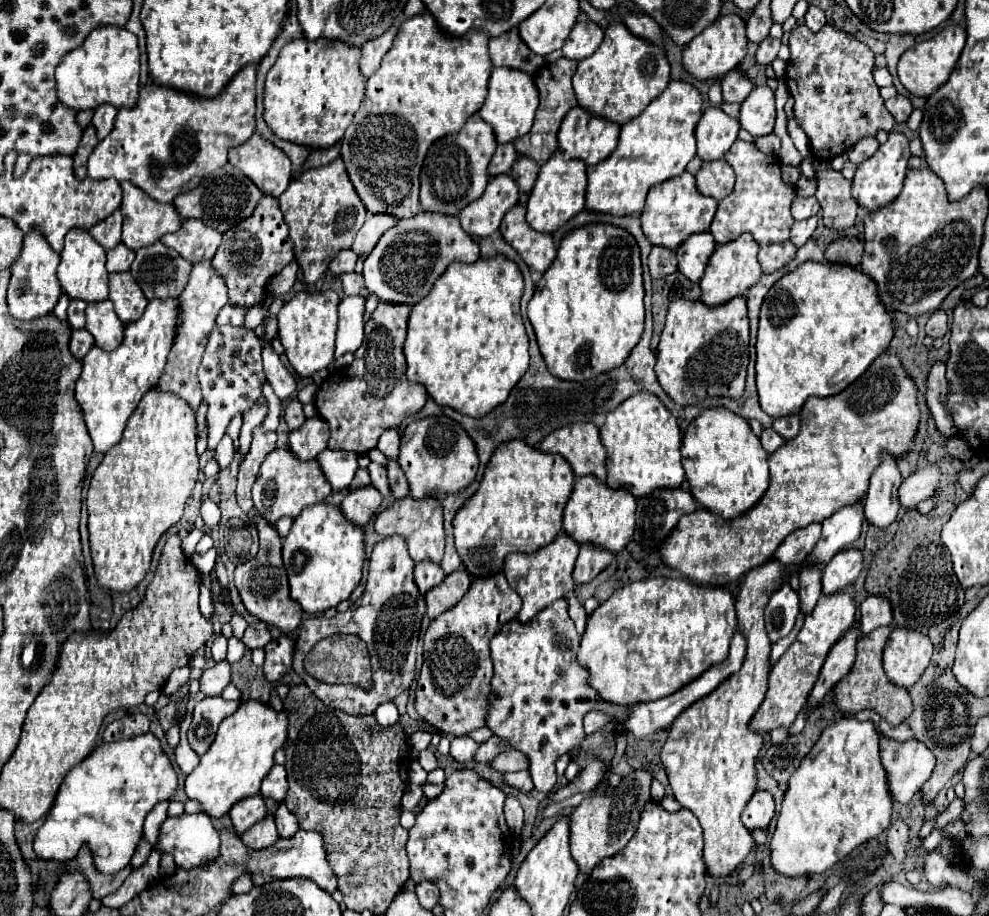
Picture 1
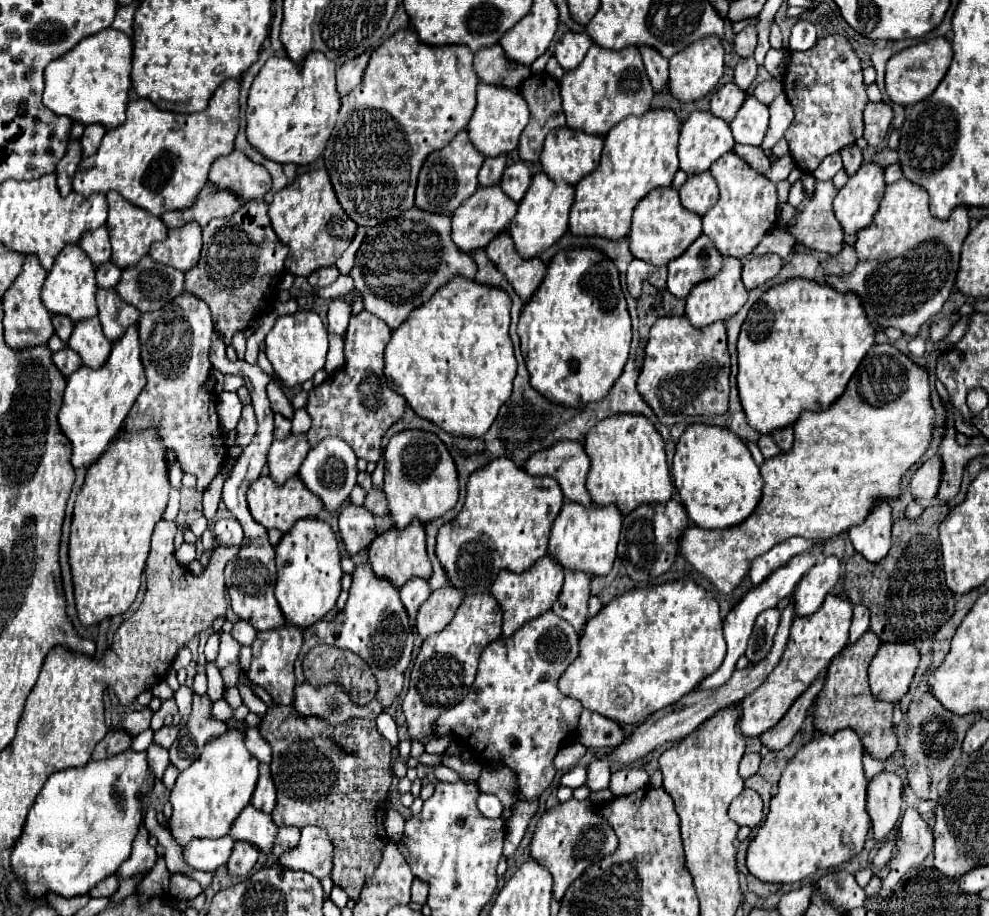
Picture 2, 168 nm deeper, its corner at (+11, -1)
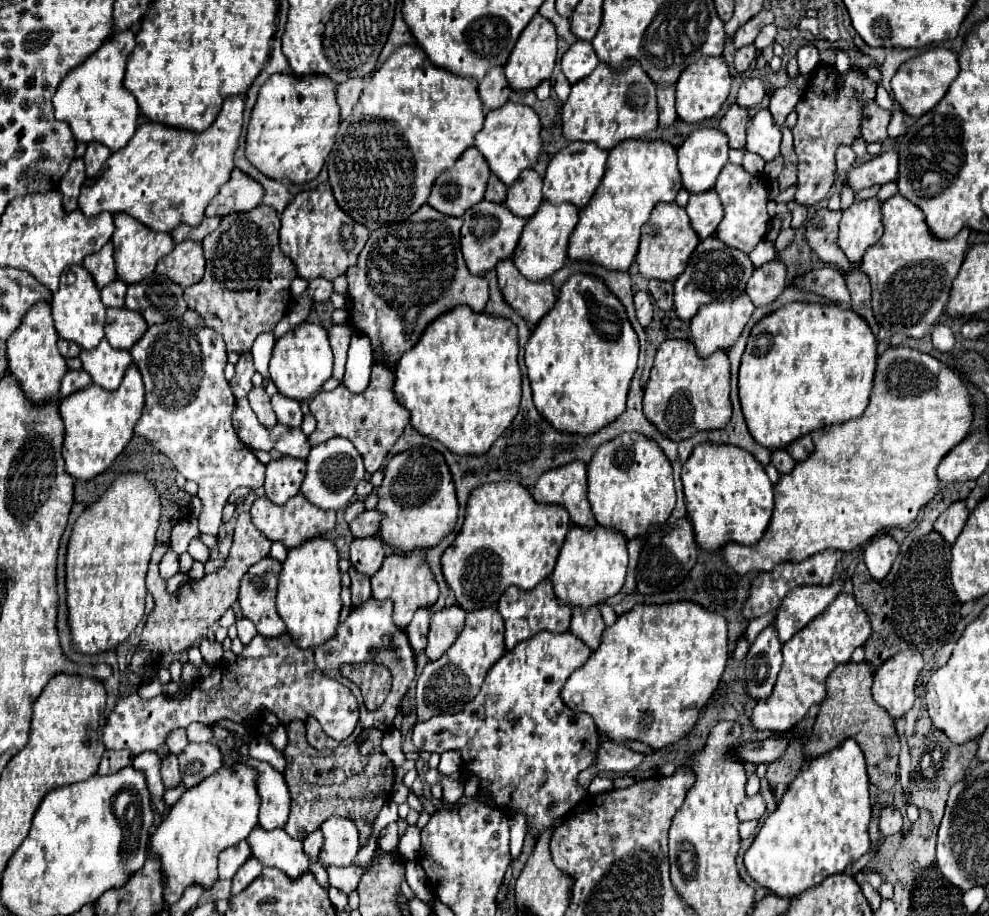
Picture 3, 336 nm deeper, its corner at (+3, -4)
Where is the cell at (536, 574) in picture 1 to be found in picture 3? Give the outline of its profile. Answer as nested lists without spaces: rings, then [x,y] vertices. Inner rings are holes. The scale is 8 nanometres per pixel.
[[[544,580],[540,582],[534,590],[520,590],[516,586],[510,586],[500,602],[498,602],[498,612],[504,620],[504,626],[506,626],[506,648],[512,650],[518,642],[524,642],[528,640],[530,636],[542,632],[542,630],[548,630],[548,632],[556,632],[556,634],[562,634],[562,632],[568,632],[570,628],[570,616],[572,616],[572,610],[568,606],[560,606],[554,592],[552,592],[552,582],[550,580]]]

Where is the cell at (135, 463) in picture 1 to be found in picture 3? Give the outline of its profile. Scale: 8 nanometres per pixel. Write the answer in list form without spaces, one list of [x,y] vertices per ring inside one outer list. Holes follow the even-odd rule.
[[[140,474],[120,476],[104,496],[86,508],[76,520],[66,552],[66,604],[68,604],[68,626],[72,634],[72,646],[80,654],[100,654],[116,650],[130,632],[140,624],[144,616],[146,598],[146,570],[150,554],[156,546],[156,528],[160,520],[160,494]]]

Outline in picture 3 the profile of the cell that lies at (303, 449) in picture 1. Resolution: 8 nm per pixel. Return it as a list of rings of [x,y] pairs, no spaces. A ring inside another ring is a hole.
[[[282,456],[280,460],[272,460],[266,466],[264,494],[274,504],[286,504],[292,496],[300,492],[304,474],[306,474],[306,462],[298,458]]]

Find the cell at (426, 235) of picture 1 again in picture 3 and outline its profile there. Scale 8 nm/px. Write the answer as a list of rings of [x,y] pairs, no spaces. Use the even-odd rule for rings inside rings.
[[[424,204],[414,216],[398,224],[382,226],[370,232],[366,246],[358,256],[358,264],[346,272],[348,278],[348,324],[370,338],[374,360],[394,368],[404,352],[408,352],[424,334],[430,322],[434,322],[444,312],[464,304],[474,312],[482,312],[488,302],[488,282],[482,276],[468,272],[466,262],[460,252],[460,226],[462,218],[440,214],[438,210]]]

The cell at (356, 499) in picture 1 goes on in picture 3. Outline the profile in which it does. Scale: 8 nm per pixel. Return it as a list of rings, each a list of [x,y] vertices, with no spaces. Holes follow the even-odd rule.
[[[376,536],[354,540],[350,546],[350,562],[356,572],[364,576],[374,576],[384,560],[382,542]]]

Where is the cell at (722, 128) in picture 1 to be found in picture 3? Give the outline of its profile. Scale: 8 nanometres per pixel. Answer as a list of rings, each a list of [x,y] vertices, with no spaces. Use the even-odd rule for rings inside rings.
[[[716,128],[694,130],[678,148],[682,186],[690,194],[702,194],[716,186],[716,178],[728,162],[726,136]]]

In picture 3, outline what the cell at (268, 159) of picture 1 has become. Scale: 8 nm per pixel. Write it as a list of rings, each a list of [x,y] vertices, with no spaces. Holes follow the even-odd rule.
[[[234,168],[232,178],[220,188],[206,208],[206,216],[226,216],[232,212],[248,212],[262,202],[264,188],[250,176]]]

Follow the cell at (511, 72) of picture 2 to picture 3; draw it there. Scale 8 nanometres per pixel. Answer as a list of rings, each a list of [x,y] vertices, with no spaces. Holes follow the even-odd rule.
[[[492,68],[488,76],[478,84],[478,94],[486,110],[496,110],[508,102],[510,88],[504,76],[504,68]]]

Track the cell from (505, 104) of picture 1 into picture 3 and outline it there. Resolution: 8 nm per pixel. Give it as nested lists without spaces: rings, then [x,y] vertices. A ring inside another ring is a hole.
[[[506,102],[502,108],[492,110],[486,114],[484,128],[478,132],[474,146],[486,158],[494,176],[498,176],[506,186],[514,184],[522,170],[534,168],[542,150],[542,136],[540,136],[540,120],[538,114],[524,104]]]

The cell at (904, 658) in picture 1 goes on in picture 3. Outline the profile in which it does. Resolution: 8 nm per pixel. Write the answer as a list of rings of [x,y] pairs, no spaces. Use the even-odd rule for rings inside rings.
[[[898,652],[874,672],[872,696],[894,720],[902,718],[914,704],[916,678],[924,668],[918,652]]]

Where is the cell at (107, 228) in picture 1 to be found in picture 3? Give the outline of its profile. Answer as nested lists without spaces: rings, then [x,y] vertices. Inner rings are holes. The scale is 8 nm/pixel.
[[[108,242],[106,248],[102,248],[100,252],[92,254],[92,256],[86,256],[86,260],[84,260],[84,266],[92,274],[98,288],[104,288],[106,284],[110,284],[116,278],[112,254],[114,254],[114,246]]]

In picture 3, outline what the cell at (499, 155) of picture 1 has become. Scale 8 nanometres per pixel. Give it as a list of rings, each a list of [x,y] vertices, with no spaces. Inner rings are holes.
[[[490,176],[484,198],[490,200],[490,202],[498,202],[498,204],[502,204],[502,202],[506,200],[506,190],[508,190],[508,188],[506,188],[496,176]]]

